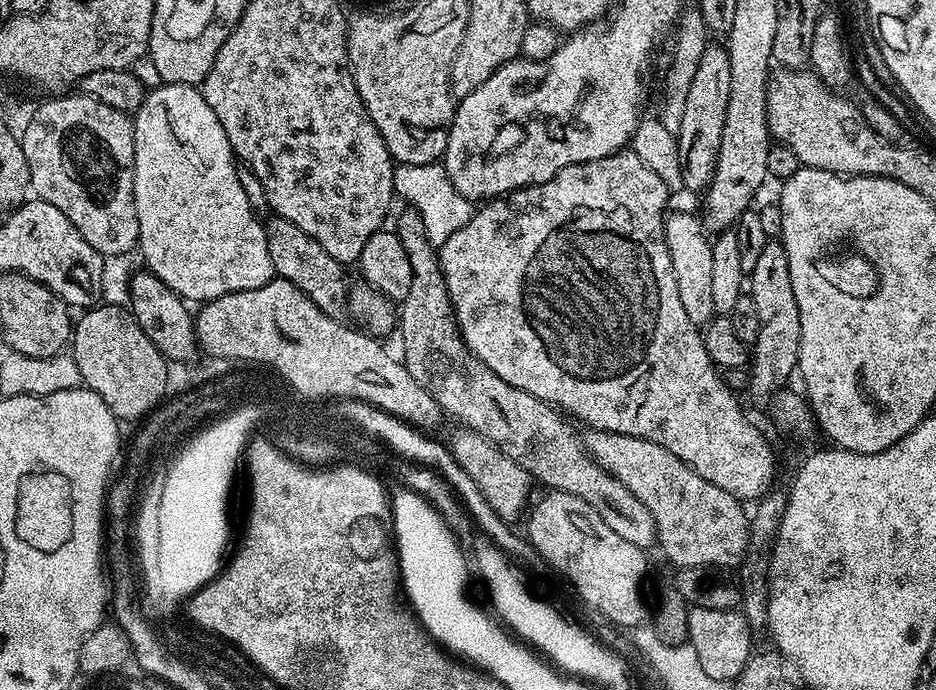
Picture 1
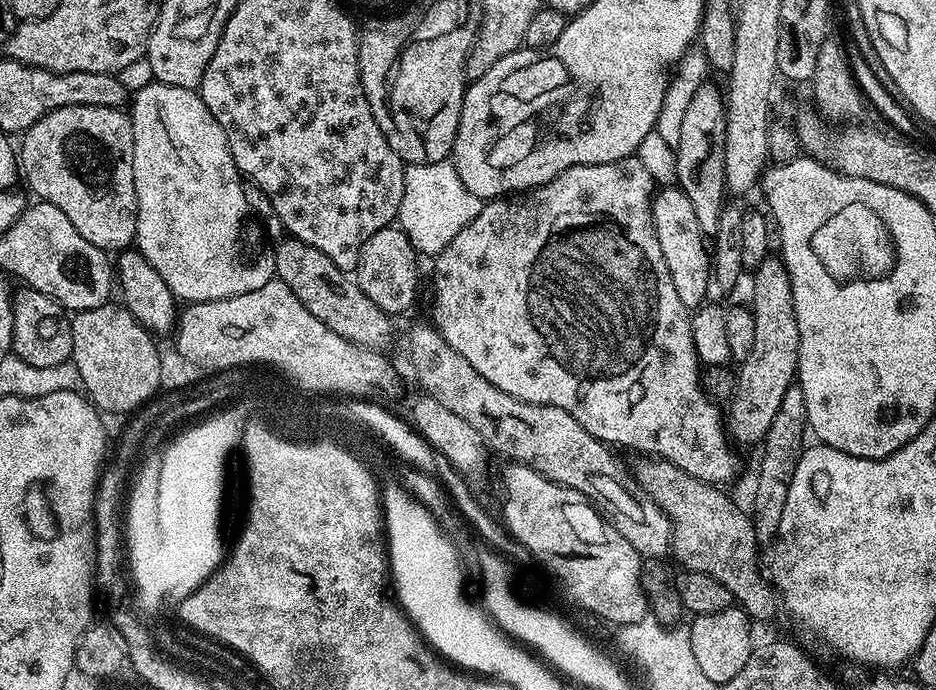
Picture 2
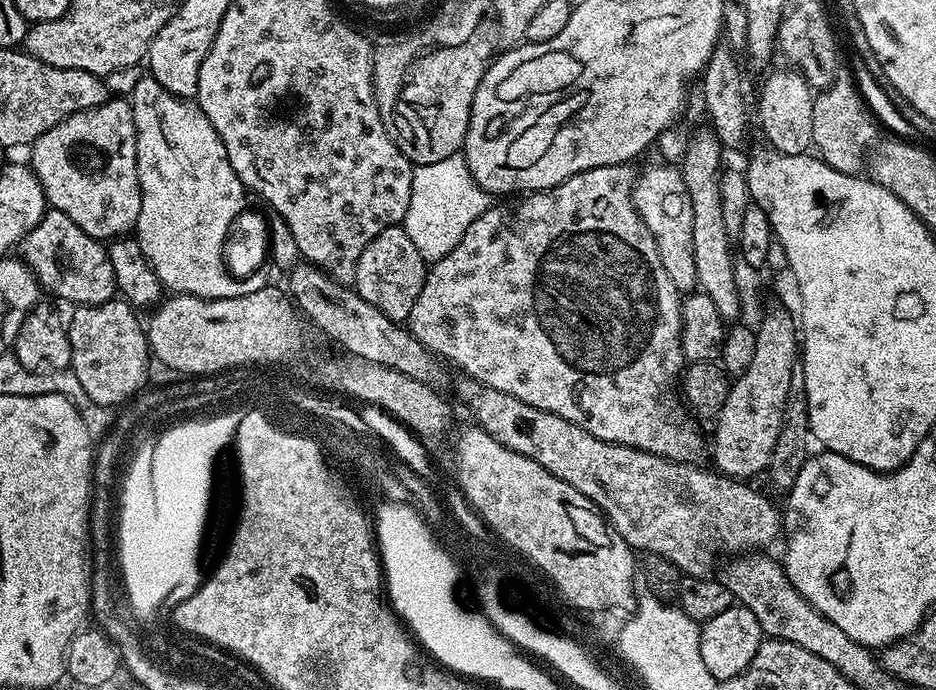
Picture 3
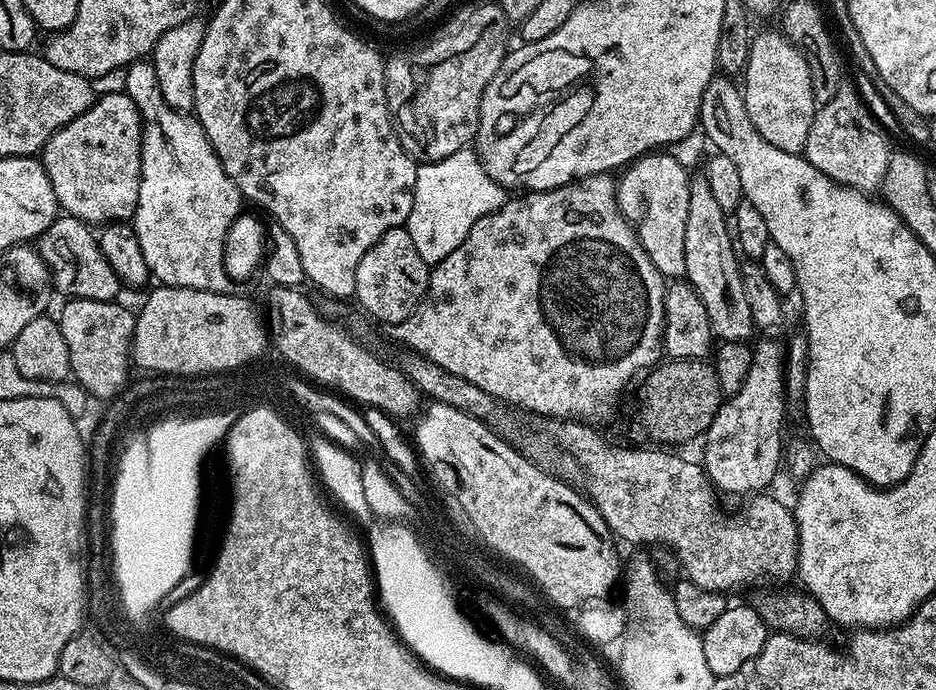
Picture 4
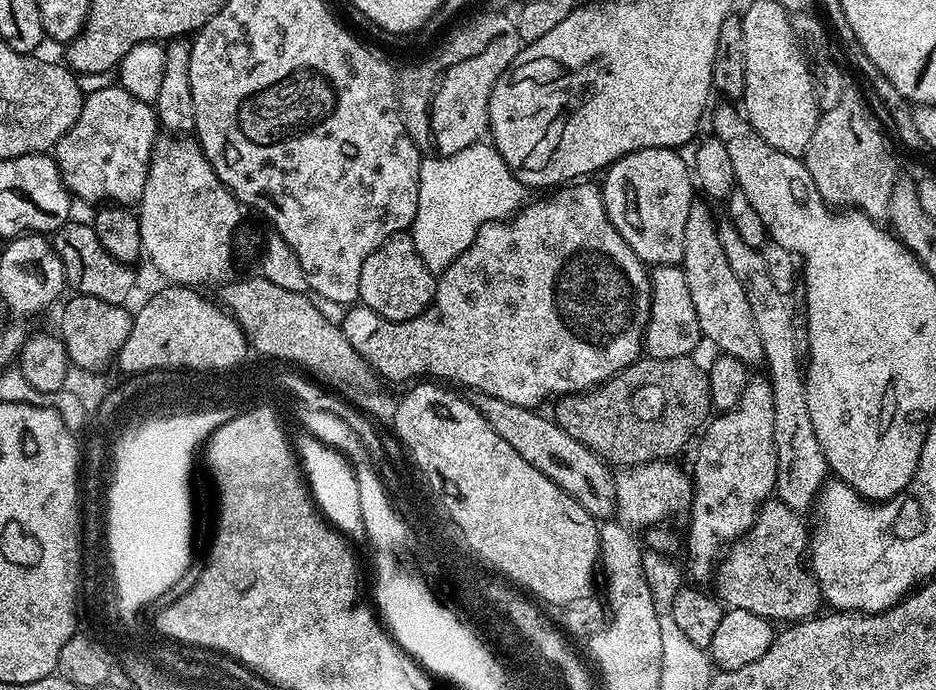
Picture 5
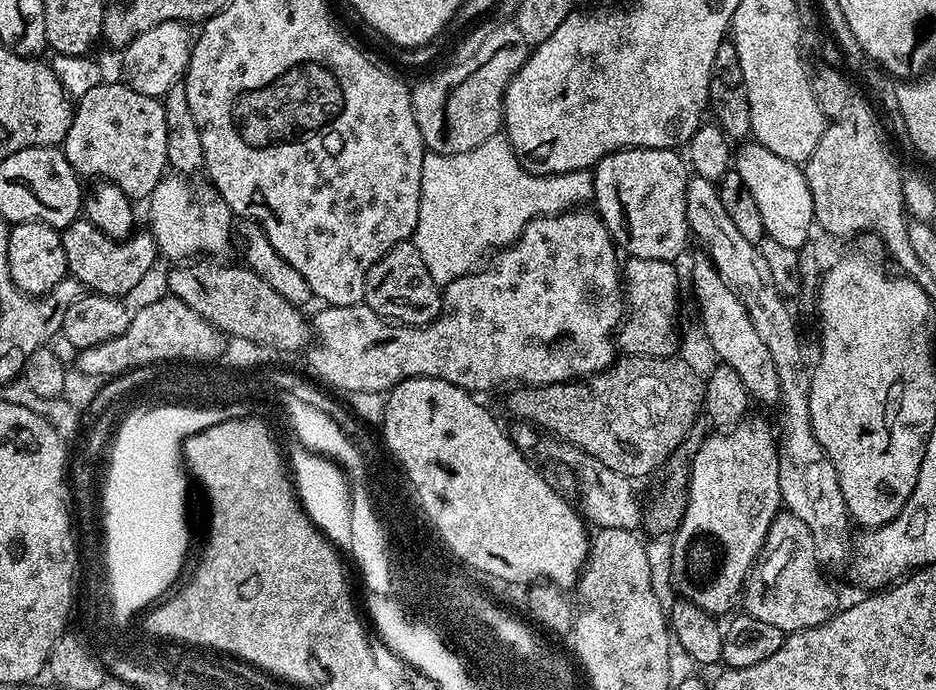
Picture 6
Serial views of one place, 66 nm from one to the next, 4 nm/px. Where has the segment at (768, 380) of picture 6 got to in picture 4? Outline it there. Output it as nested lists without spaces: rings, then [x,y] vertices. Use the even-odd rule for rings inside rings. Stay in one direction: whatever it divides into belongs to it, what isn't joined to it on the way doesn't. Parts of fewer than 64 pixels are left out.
[[[703,174],[693,175],[691,181],[690,210],[686,213],[684,276],[698,294],[698,298],[702,298],[702,306],[706,306],[706,318],[710,318],[712,335],[717,341],[751,341],[752,332],[754,333],[752,311],[750,302],[746,302],[742,260],[734,243],[734,232],[730,227],[729,217],[722,210],[722,206],[718,206]]]

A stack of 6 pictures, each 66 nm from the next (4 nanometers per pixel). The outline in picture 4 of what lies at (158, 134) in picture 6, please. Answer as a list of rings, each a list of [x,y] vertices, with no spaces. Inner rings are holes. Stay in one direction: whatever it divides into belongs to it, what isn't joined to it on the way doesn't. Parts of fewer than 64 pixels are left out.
[[[125,92],[101,95],[74,122],[62,126],[44,144],[42,159],[44,169],[54,186],[54,194],[61,209],[69,216],[76,216],[89,226],[113,224],[116,220],[131,221],[138,206],[140,185],[140,111]]]

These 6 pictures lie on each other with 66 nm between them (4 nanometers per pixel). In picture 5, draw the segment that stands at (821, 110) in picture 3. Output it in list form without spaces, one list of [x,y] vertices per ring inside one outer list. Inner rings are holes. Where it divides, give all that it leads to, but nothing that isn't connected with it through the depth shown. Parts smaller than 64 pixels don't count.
[[[845,94],[834,110],[821,112],[814,138],[810,138],[810,146],[806,146],[802,159],[810,170],[810,178],[814,178],[814,186],[818,186],[818,194],[822,194],[833,209],[855,210],[873,218],[887,217],[890,194],[898,179],[896,156],[888,145],[888,136],[879,118],[858,97]]]

